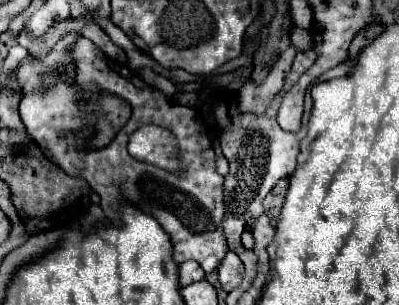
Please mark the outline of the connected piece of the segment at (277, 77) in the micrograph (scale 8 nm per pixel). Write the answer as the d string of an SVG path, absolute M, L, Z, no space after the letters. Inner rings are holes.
M291 45L287 51L283 51L277 61L273 63L267 79L263 83L257 81L247 81L241 91L239 91L239 99L241 99L241 111L255 111L255 113L263 113L267 103L271 103L271 99L281 91L283 87L283 79L287 75L287 71L291 69L291 63L297 55L297 49Z

